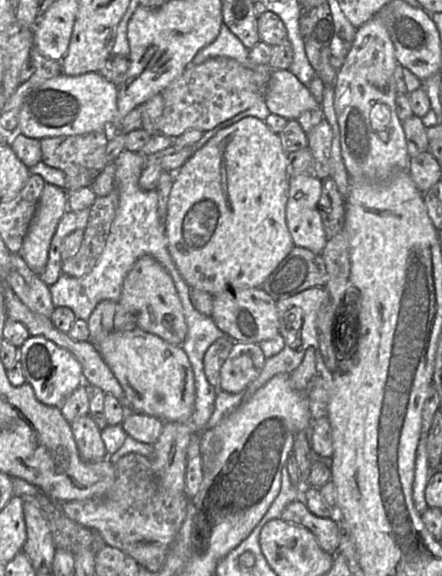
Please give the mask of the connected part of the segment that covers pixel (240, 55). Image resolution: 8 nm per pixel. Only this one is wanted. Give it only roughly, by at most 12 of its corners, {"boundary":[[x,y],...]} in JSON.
{"boundary":[[223,23],[216,39],[190,65],[225,56],[247,68],[270,71],[249,59],[249,49]]}

